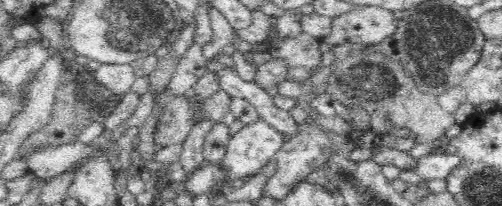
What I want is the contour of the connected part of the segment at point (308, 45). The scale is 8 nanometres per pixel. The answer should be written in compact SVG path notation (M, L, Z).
M270 17L272 24L264 41L271 58L284 61L286 80L294 82L310 80L316 68L322 64L322 52L320 52L322 41L304 31L296 36L282 37L276 31L276 20L277 18Z

